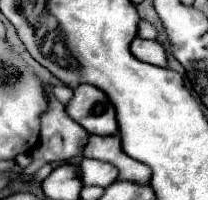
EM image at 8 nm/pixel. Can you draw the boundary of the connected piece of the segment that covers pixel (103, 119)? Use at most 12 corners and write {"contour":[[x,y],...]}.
{"contour":[[81,84],[67,114],[89,134],[117,134],[111,102]]}

